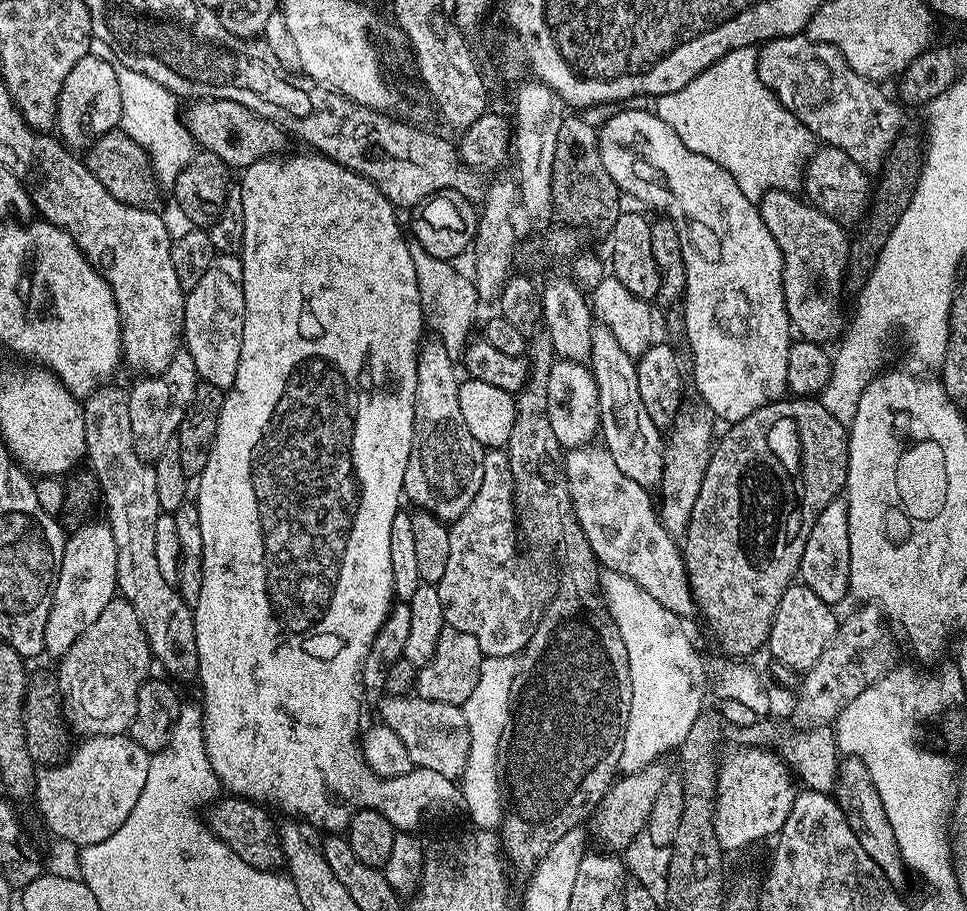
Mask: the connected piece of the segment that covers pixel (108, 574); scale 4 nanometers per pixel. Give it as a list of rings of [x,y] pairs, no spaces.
[[[103,519],[84,524],[67,533],[64,557],[53,590],[53,602],[46,621],[44,652],[63,658],[74,646],[76,639],[106,610],[110,601],[117,599],[118,546],[114,542],[112,527]]]

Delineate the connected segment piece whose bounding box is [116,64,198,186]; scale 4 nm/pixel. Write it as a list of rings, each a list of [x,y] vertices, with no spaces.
[[[116,64],[118,74],[118,90],[122,94],[122,114],[120,128],[142,150],[148,154],[148,161],[157,181],[164,186],[175,185],[178,174],[192,161],[198,145],[188,133],[184,125],[181,101],[166,86],[158,86],[154,78],[146,78],[146,74],[138,74],[138,70],[130,70],[130,66]]]

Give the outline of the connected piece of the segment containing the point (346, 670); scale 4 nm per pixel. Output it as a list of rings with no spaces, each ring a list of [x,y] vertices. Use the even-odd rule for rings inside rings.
[[[284,154],[284,155],[281,155],[281,156],[280,156],[280,157],[279,157],[279,158],[269,158],[269,159],[267,159],[267,160],[259,160],[259,161],[258,161],[258,162],[254,162],[254,163],[253,163],[253,164],[251,164],[251,166],[250,166],[250,167],[249,167],[249,168],[245,168],[245,169],[243,169],[243,172],[242,172],[242,175],[241,175],[241,176],[244,176],[244,177],[242,177],[242,178],[241,178],[241,180],[238,180],[238,187],[239,187],[239,188],[240,188],[240,189],[241,189],[241,190],[242,190],[242,214],[243,214],[243,215],[244,215],[244,251],[243,251],[243,252],[241,252],[241,253],[239,253],[239,257],[240,257],[240,260],[241,260],[241,262],[242,262],[242,271],[243,271],[243,277],[242,277],[242,283],[243,283],[243,284],[244,284],[244,297],[245,297],[245,298],[246,298],[246,318],[245,318],[245,319],[244,319],[244,325],[243,325],[243,326],[242,326],[242,350],[241,350],[241,351],[240,351],[240,361],[239,361],[239,362],[238,362],[238,374],[237,374],[237,375],[236,375],[236,377],[235,377],[235,378],[234,378],[234,386],[233,386],[233,387],[232,387],[232,388],[230,388],[230,389],[227,389],[227,392],[226,392],[226,395],[225,395],[225,398],[224,398],[224,405],[223,405],[223,406],[222,406],[222,414],[221,414],[221,415],[220,415],[220,421],[219,421],[219,422],[218,422],[218,434],[217,434],[217,435],[216,435],[216,437],[215,437],[215,438],[214,438],[214,446],[213,446],[213,447],[212,447],[212,453],[211,453],[211,454],[210,454],[210,462],[206,462],[206,470],[205,470],[205,471],[204,471],[204,473],[203,473],[203,474],[201,474],[201,476],[199,476],[199,478],[198,478],[198,483],[197,483],[197,484],[200,484],[200,485],[198,485],[198,486],[197,486],[197,488],[196,488],[196,485],[195,485],[195,488],[194,488],[194,503],[195,503],[195,505],[196,505],[196,509],[197,509],[197,510],[198,510],[198,518],[199,518],[199,519],[200,519],[200,525],[201,525],[201,526],[202,526],[202,546],[203,546],[203,547],[204,547],[204,561],[203,561],[203,562],[202,562],[202,582],[201,582],[201,583],[200,583],[200,589],[199,589],[199,590],[198,590],[198,598],[197,598],[197,599],[196,599],[196,600],[195,600],[195,602],[194,602],[194,607],[193,607],[193,610],[192,610],[192,617],[193,617],[193,618],[194,618],[194,638],[195,638],[195,639],[196,639],[196,641],[197,641],[197,642],[198,642],[198,654],[199,654],[199,655],[200,655],[200,670],[199,670],[199,673],[198,673],[198,681],[199,681],[199,680],[200,680],[200,684],[201,684],[201,686],[202,686],[202,687],[204,687],[204,700],[203,700],[203,699],[202,699],[202,711],[203,711],[203,713],[204,713],[204,741],[205,741],[205,742],[206,742],[206,754],[207,754],[207,755],[208,755],[208,761],[209,761],[209,762],[210,762],[210,766],[211,766],[211,767],[212,767],[212,769],[213,769],[213,770],[214,770],[214,774],[215,774],[215,775],[216,775],[216,776],[217,776],[217,777],[218,777],[218,778],[219,778],[219,780],[220,780],[220,783],[221,783],[221,785],[223,785],[223,787],[224,787],[224,788],[225,788],[225,789],[227,789],[227,791],[228,791],[228,792],[229,792],[229,793],[231,793],[231,795],[234,795],[234,796],[242,796],[242,797],[244,797],[244,799],[246,799],[246,800],[255,800],[255,801],[256,801],[256,803],[257,803],[257,804],[259,804],[259,805],[261,805],[261,806],[271,806],[271,807],[272,807],[272,808],[273,808],[273,809],[275,809],[275,808],[274,808],[274,807],[276,807],[276,808],[281,808],[281,810],[282,810],[282,811],[284,811],[284,812],[289,812],[289,814],[290,814],[290,815],[292,815],[292,816],[289,816],[289,817],[292,817],[292,818],[300,818],[300,817],[296,817],[296,816],[305,816],[305,818],[306,818],[306,819],[308,819],[308,820],[309,820],[309,822],[310,822],[310,823],[312,823],[312,824],[313,824],[313,826],[314,826],[314,827],[316,827],[316,828],[325,828],[325,829],[324,829],[324,830],[323,830],[323,831],[324,831],[324,832],[325,832],[325,833],[328,833],[328,834],[331,834],[331,833],[339,833],[339,832],[340,832],[340,831],[341,831],[341,830],[344,830],[344,829],[347,829],[347,827],[348,827],[348,823],[350,823],[350,821],[352,821],[352,819],[353,819],[353,818],[354,818],[354,814],[358,814],[358,813],[359,813],[359,812],[361,812],[361,811],[362,811],[362,810],[366,810],[366,809],[367,809],[367,808],[369,808],[369,806],[371,806],[371,805],[372,805],[372,804],[392,804],[392,796],[396,796],[396,792],[400,792],[400,796],[404,796],[404,788],[384,788],[384,777],[382,777],[382,776],[380,776],[380,775],[379,775],[379,774],[378,774],[378,773],[376,773],[376,771],[375,771],[375,770],[374,770],[374,769],[373,769],[373,768],[371,768],[371,766],[369,766],[369,765],[368,765],[368,763],[367,763],[367,762],[366,762],[366,760],[365,760],[365,758],[364,758],[364,749],[363,749],[363,747],[362,747],[362,744],[361,744],[361,741],[360,741],[360,739],[361,739],[361,736],[362,736],[362,727],[361,727],[361,728],[360,728],[360,712],[359,712],[359,710],[358,710],[358,709],[356,709],[356,707],[358,707],[358,706],[359,706],[359,704],[360,704],[360,703],[362,703],[362,702],[363,702],[363,703],[365,703],[365,700],[366,700],[366,697],[365,697],[365,695],[364,695],[364,683],[363,683],[363,682],[362,682],[362,670],[363,670],[363,669],[364,669],[364,663],[365,663],[365,662],[366,662],[366,654],[370,654],[370,646],[371,646],[371,645],[372,645],[372,643],[373,643],[373,642],[374,642],[374,638],[375,638],[375,637],[376,637],[376,635],[377,635],[377,634],[378,634],[378,630],[382,630],[382,626],[383,626],[383,625],[384,625],[384,623],[385,623],[385,622],[386,622],[386,618],[387,618],[387,617],[388,617],[388,614],[389,614],[389,612],[391,612],[391,611],[392,611],[392,606],[393,606],[393,603],[394,603],[394,570],[390,570],[390,522],[394,522],[394,514],[395,514],[395,513],[396,513],[396,512],[398,512],[398,511],[401,511],[401,508],[402,508],[402,497],[403,497],[403,495],[404,495],[404,479],[405,479],[405,478],[406,478],[406,462],[410,462],[410,450],[411,450],[411,449],[412,449],[412,439],[413,439],[413,438],[414,438],[414,406],[415,406],[415,405],[416,405],[416,383],[417,383],[417,382],[418,382],[418,374],[417,374],[417,373],[416,373],[416,357],[417,357],[417,356],[419,356],[419,354],[420,354],[420,345],[421,345],[421,343],[422,343],[422,337],[420,337],[420,335],[422,335],[422,334],[423,334],[423,332],[424,332],[424,324],[425,324],[425,328],[426,328],[426,308],[425,308],[425,305],[424,305],[424,304],[423,304],[423,303],[422,303],[422,301],[421,301],[421,299],[420,299],[420,287],[419,287],[419,286],[418,286],[418,278],[417,278],[417,277],[416,277],[416,271],[415,271],[415,270],[414,270],[414,258],[410,258],[410,240],[409,240],[409,237],[408,237],[408,236],[407,236],[407,235],[406,235],[406,232],[405,232],[405,229],[404,229],[404,232],[403,232],[403,230],[402,230],[402,229],[400,229],[400,224],[399,224],[399,222],[398,222],[398,221],[396,221],[396,215],[398,215],[398,212],[397,212],[397,209],[396,209],[396,208],[395,208],[395,207],[394,207],[394,206],[393,206],[393,204],[392,204],[392,203],[391,203],[391,202],[389,202],[389,200],[387,200],[387,198],[386,198],[386,197],[385,197],[385,196],[383,196],[383,194],[382,194],[382,193],[380,193],[380,191],[379,191],[379,190],[378,190],[378,186],[374,186],[374,185],[373,185],[373,184],[371,184],[371,183],[370,183],[370,182],[369,182],[369,180],[367,180],[367,179],[366,179],[366,178],[365,178],[365,176],[359,176],[359,174],[358,174],[358,173],[357,173],[357,172],[351,172],[351,171],[350,171],[350,170],[349,170],[349,169],[348,169],[348,168],[344,168],[344,167],[342,167],[342,165],[341,165],[341,164],[339,164],[339,163],[338,163],[338,162],[334,162],[334,161],[333,161],[333,160],[331,160],[331,159],[330,159],[330,157],[328,157],[328,156],[322,156],[322,155],[319,155],[319,154],[308,154],[308,155],[312,155],[312,156],[288,156],[288,155],[289,155],[289,154]],[[335,632],[345,632],[345,636],[344,636],[344,644],[345,644],[345,645],[344,645],[344,644],[336,644],[336,645],[334,645],[334,646],[333,646],[333,648],[332,648],[332,643],[334,643],[334,642],[335,642],[335,640],[336,640],[336,636],[335,636]]]

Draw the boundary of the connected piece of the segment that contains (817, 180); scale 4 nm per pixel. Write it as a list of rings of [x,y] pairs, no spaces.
[[[817,147],[804,168],[802,192],[808,203],[825,212],[830,219],[837,220],[842,226],[859,225],[863,221],[868,214],[873,191],[869,173],[862,166],[858,166],[858,162],[850,158],[850,154],[837,148]]]

